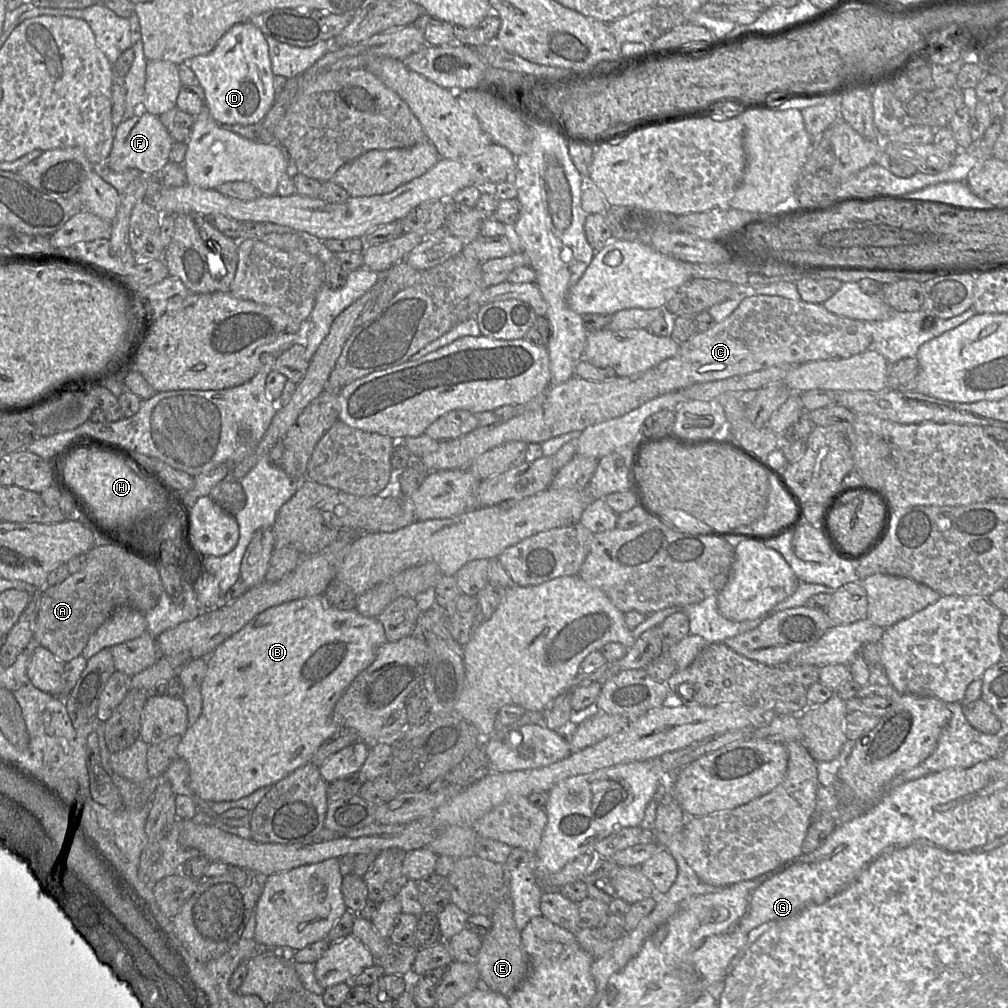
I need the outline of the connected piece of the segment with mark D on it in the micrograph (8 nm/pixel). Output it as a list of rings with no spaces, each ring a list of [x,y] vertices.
[[[248,21],[232,26],[210,53],[190,59],[188,65],[203,88],[205,104],[217,123],[260,123],[276,99],[267,41],[261,30]]]

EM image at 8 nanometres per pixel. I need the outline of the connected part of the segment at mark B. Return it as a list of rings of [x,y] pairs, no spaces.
[[[317,595],[268,608],[220,643],[206,658],[207,673],[199,688],[203,699],[202,713],[199,719],[189,726],[177,748],[178,758],[189,764],[190,787],[193,794],[207,802],[239,800],[261,787],[274,785],[297,768],[309,763],[319,747],[340,730],[332,719],[336,702],[354,678],[372,664],[378,648],[386,642],[384,627],[378,618],[362,616],[355,609],[339,610],[330,606],[323,595]]]

